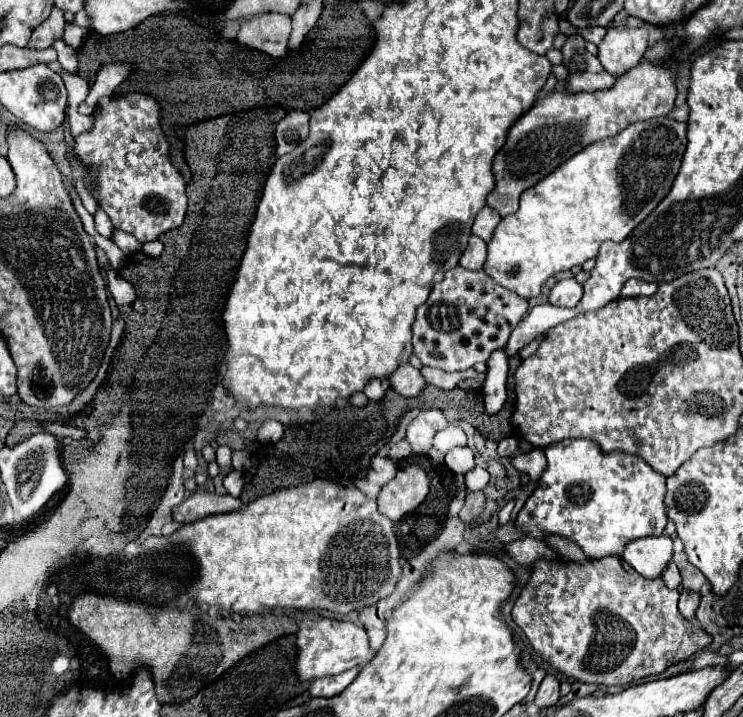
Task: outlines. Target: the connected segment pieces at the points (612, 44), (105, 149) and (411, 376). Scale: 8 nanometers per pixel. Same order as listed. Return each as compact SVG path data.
M610 28L598 46L598 60L610 74L620 76L640 64L646 48L648 34L644 34L644 30Z
M130 92L126 96L102 96L96 104L96 112L92 114L92 128L74 138L74 158L84 166L86 190L110 216L114 228L132 234L140 244L158 240L160 234L178 228L186 214L186 184L182 174L170 162L170 144L162 132L160 120L160 104L140 92Z
M410 364L398 366L388 380L390 380L390 386L398 394L404 394L404 396L418 396L418 392L426 386L426 382L420 376L420 372Z

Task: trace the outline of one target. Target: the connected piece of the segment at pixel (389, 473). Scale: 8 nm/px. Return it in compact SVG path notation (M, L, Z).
M374 456L370 460L370 466L368 466L368 474L366 474L366 480L372 482L372 484L378 484L378 486L384 486L386 482L390 482L396 474L396 468L392 466L392 462L388 458L382 458L382 456Z

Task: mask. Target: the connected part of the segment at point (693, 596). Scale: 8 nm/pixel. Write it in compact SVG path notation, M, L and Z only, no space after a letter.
M686 588L680 592L678 608L680 608L680 612L682 612L688 620L694 616L698 604L700 604L700 594L698 594L698 592L694 592L694 590L686 590Z

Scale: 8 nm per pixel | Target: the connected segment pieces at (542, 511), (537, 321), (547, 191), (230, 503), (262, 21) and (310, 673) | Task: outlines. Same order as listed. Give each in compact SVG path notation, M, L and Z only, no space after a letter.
M562 440L544 448L548 466L538 480L538 488L528 498L518 514L516 526L528 536L542 538L544 534L558 534L574 540L586 554L586 558L622 556L624 546L630 540L644 536L660 536L666 528L668 516L664 508L664 482L666 476L656 472L640 456L626 452L604 452L592 440Z
M540 304L526 314L526 318L520 320L520 324L514 328L508 344L506 354L514 356L520 348L524 348L528 342L532 342L538 334L548 332L550 328L558 326L560 322L566 322L566 310L552 308L550 304Z
M664 116L636 122L616 138L594 142L586 150L574 154L574 158L548 174L548 178L542 178L536 186L524 190L518 212L500 220L492 240L488 242L484 272L496 284L512 290L514 294L520 294L520 298L536 298L550 276L570 270L572 266L580 266L588 258L596 258L602 242L624 240L650 214L670 192L672 182L678 176L684 150L686 124Z
M194 492L190 498L186 498L180 506L176 506L172 510L174 520L182 522L182 524L190 524L196 522L200 518L218 514L218 512L234 512L242 506L242 500L230 494L214 494L214 492Z
M260 14L242 22L236 40L242 46L262 50L274 58L280 58L288 50L288 38L292 32L292 18L288 14Z
M330 618L302 620L300 630L296 634L296 648L298 648L296 676L304 682L312 682L324 676L334 676L350 668L362 668L374 656L368 644L366 630L362 626L346 620L330 620Z

